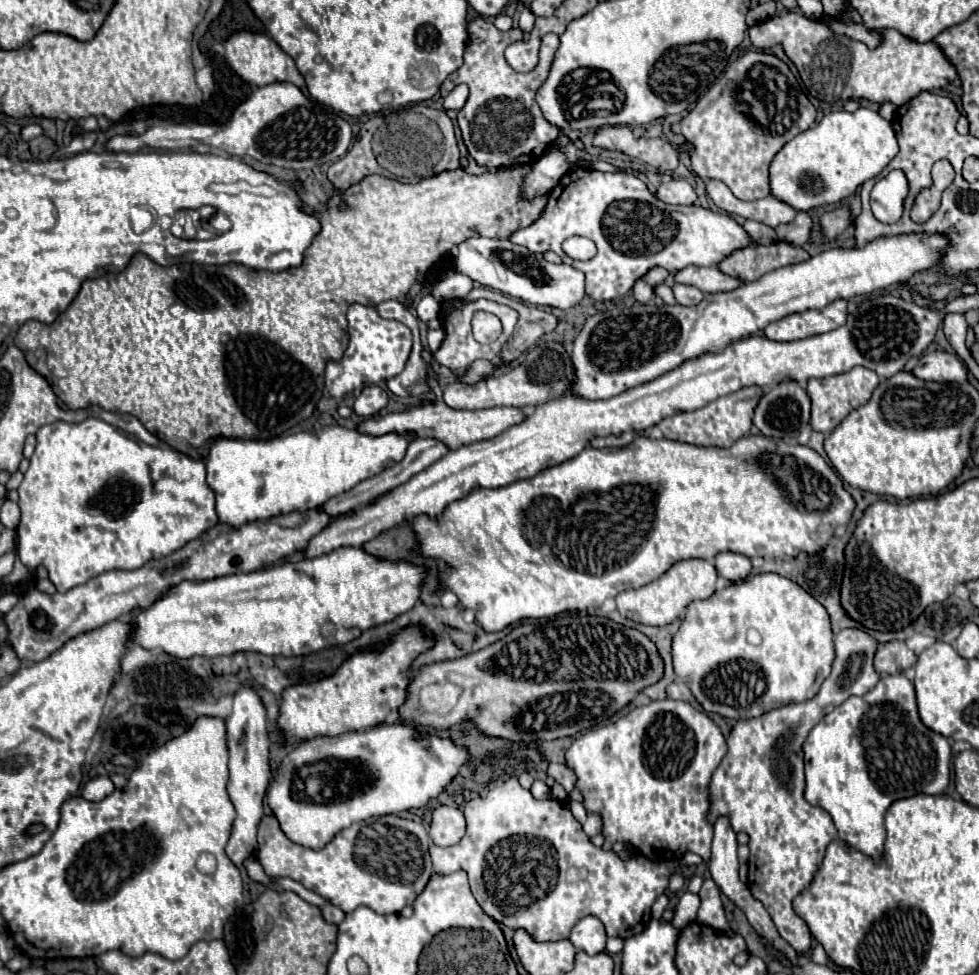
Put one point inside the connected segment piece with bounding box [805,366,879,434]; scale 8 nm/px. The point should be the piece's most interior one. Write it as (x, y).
(833, 398)

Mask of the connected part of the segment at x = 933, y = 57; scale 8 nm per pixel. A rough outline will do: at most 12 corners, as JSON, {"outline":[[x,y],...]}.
{"outline":[[789,12],[751,26],[783,44],[809,94],[903,106],[957,70],[889,28],[881,46]]}

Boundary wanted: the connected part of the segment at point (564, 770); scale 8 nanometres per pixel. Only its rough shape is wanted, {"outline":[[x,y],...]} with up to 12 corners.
{"outline":[[551,764],[549,776],[567,794],[575,790],[577,776],[565,764]]}

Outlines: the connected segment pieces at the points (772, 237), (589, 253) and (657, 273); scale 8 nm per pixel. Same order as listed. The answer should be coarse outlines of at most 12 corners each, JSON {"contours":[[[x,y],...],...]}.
{"contours":[[[747,220],[743,228],[755,244],[775,244],[777,232],[761,222]],[[583,236],[565,240],[563,250],[575,260],[597,254],[595,244]],[[651,268],[643,276],[649,286],[659,286],[667,276],[663,268]]]}

